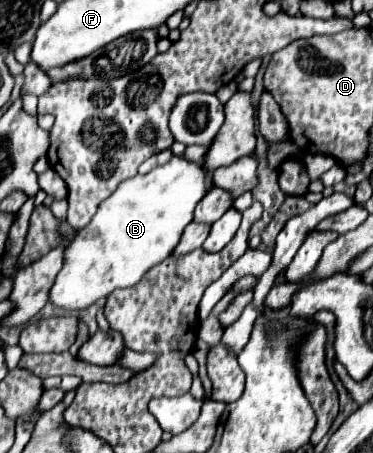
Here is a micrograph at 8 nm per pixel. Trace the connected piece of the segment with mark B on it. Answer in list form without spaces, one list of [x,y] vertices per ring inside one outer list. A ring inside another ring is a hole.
[[[173,156],[165,166],[159,166],[145,176],[137,174],[121,182],[119,188],[99,204],[93,220],[83,230],[77,230],[67,250],[63,250],[63,268],[59,270],[51,286],[49,302],[67,312],[77,312],[89,308],[101,298],[107,298],[117,288],[137,284],[145,276],[145,272],[149,272],[155,264],[171,256],[183,234],[183,228],[193,220],[195,204],[203,198],[207,188],[209,184],[203,166],[197,162],[189,162],[183,156]]]

